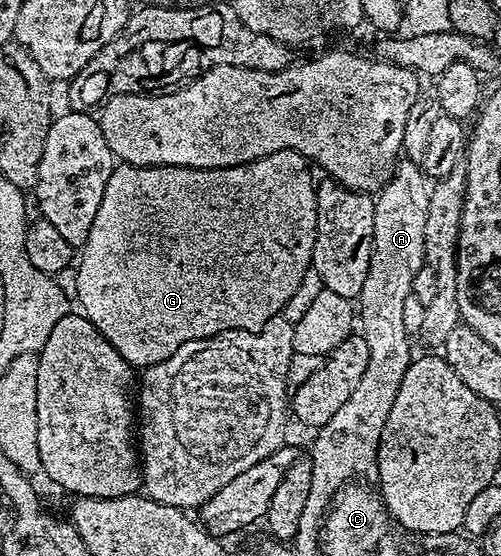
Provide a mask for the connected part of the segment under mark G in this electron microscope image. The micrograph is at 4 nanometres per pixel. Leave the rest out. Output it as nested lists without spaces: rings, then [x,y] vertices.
[[[277,151],[251,163],[216,169],[115,166],[112,177],[108,177],[96,221],[92,221],[88,241],[80,248],[76,259],[78,276],[74,279],[74,291],[78,294],[77,306],[78,303],[82,306],[79,307],[81,314],[96,325],[108,345],[112,345],[112,349],[116,349],[116,353],[120,353],[120,357],[135,369],[145,369],[172,357],[172,353],[176,353],[180,345],[188,345],[188,341],[210,339],[221,331],[259,331],[265,323],[281,316],[284,305],[288,305],[292,293],[296,293],[300,281],[304,281],[304,273],[311,270],[314,262],[318,188],[310,167],[311,164],[299,151]]]

